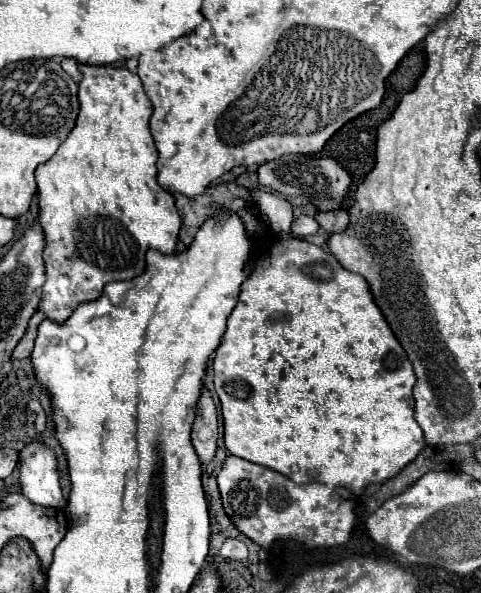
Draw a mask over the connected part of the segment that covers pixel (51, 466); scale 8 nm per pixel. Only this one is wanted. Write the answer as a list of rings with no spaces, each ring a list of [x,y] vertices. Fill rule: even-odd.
[[[34,438],[20,452],[20,484],[22,494],[40,506],[64,508],[66,500],[60,490],[58,458],[50,446]]]

